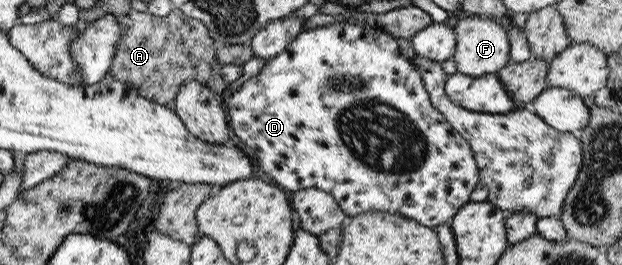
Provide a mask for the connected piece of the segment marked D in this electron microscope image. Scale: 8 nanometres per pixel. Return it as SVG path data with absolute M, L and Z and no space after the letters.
M335 23L331 25L324 25L323 27L315 28L307 30L307 32L302 32L297 35L297 37L293 38L293 41L287 45L286 49L283 49L281 53L275 55L275 57L270 57L269 60L264 61L264 65L259 71L259 74L255 75L255 77L251 77L243 82L235 91L232 93L228 93L224 96L224 106L225 113L227 115L227 124L230 125L230 133L233 135L233 140L239 144L241 150L243 150L248 156L251 156L254 159L253 169L256 171L258 176L264 175L267 173L271 176L271 181L273 181L275 186L279 188L285 189L287 193L293 193L299 191L299 189L307 189L307 188L315 188L328 193L333 197L333 199L337 202L337 205L344 211L344 213L348 216L354 216L361 212L366 211L382 211L387 213L392 213L408 220L416 221L421 225L424 225L428 228L437 227L438 225L449 225L451 223L451 217L455 215L455 212L461 207L464 203L470 201L470 193L472 189L477 186L479 177L477 166L473 157L473 152L467 142L447 123L447 121L443 120L443 116L435 110L435 108L431 108L431 104L429 104L429 96L427 96L427 92L424 90L423 83L421 82L421 77L419 73L415 70L415 67L411 64L411 61L408 58L403 57L400 53L399 48L397 48L395 38L391 38L388 34L385 34L380 29L375 29L374 27L365 27L360 24L348 24L348 23Z

